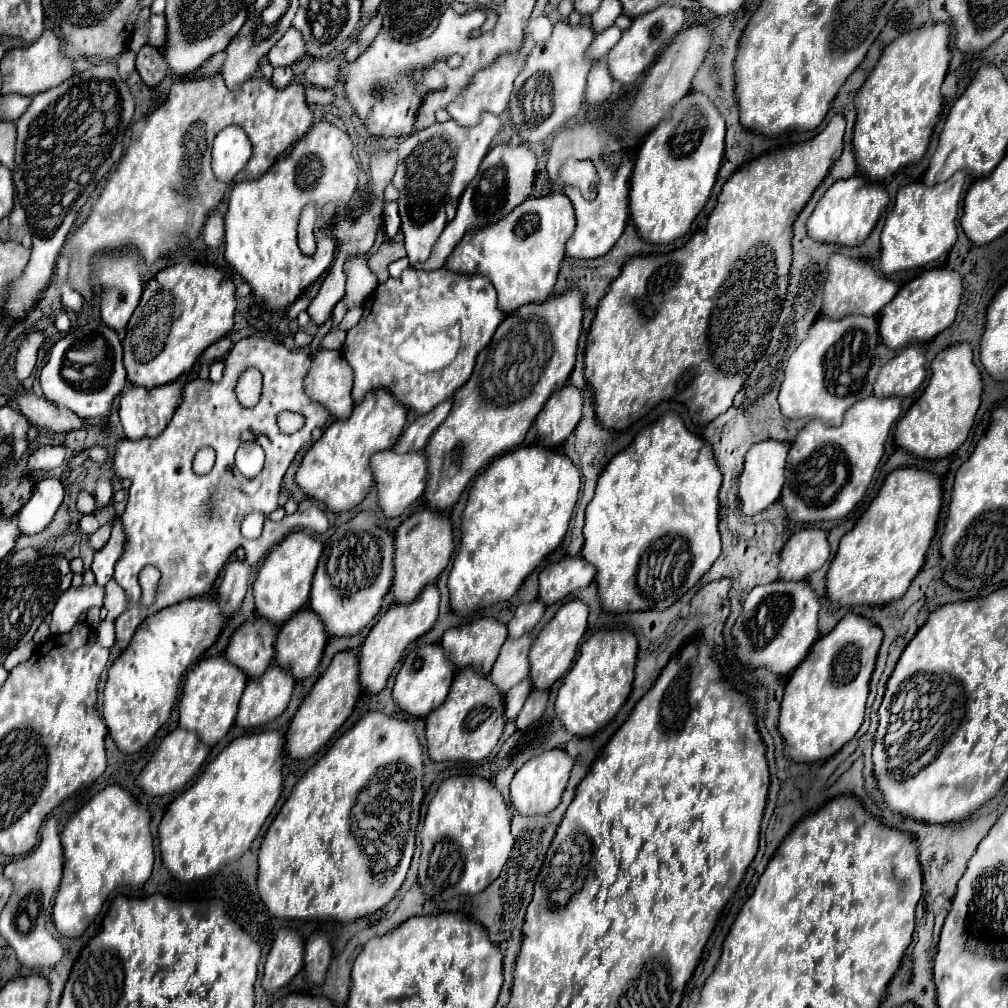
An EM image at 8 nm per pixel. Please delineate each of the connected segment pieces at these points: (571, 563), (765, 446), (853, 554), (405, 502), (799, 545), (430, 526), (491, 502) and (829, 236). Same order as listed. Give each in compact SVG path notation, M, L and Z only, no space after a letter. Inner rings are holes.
M582 556L564 558L556 564L546 566L540 572L540 594L538 598L552 606L554 602L564 600L568 594L574 594L580 588L586 588L592 584L596 576L596 568L588 564Z
M764 440L754 444L744 462L744 470L740 474L740 484L738 484L738 500L740 500L740 510L748 516L754 516L768 508L772 502L780 498L782 484L784 484L784 464L786 464L786 454L788 454L788 444L786 442L776 442L776 440Z
M896 468L860 516L856 526L842 536L840 548L826 574L830 612L856 604L888 604L904 596L914 576L924 566L926 550L936 532L942 504L940 478L918 468Z
M384 450L384 452L378 452L370 458L370 468L374 474L374 482L376 482L378 506L386 518L400 516L406 508L410 508L424 494L424 488L428 482L424 452L396 454L394 450Z
M804 528L790 536L780 554L782 580L806 580L812 572L820 570L830 556L826 532L820 528Z
M424 508L408 516L396 530L396 550L394 550L394 582L392 592L396 602L410 604L424 586L434 584L442 570L448 566L454 550L454 534L446 514Z
M524 446L498 456L472 484L460 524L460 550L454 558L448 588L450 606L458 616L468 616L478 608L510 600L526 576L540 566L540 562L558 548L568 532L568 524L578 502L580 474L572 460L556 450L544 446Z
M852 176L848 180L836 182L816 204L812 216L808 218L808 236L816 242L840 244L840 246L860 246L870 232L874 230L876 222L880 220L882 212L888 204L888 192L880 184L870 184L862 176Z

